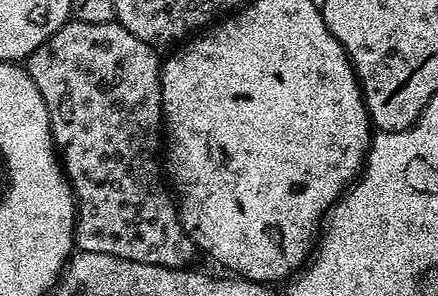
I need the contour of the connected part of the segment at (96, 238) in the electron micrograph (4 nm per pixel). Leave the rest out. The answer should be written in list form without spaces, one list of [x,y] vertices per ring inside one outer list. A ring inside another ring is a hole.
[[[68,21],[53,32],[51,36],[36,51],[32,52],[26,60],[26,70],[29,77],[38,85],[42,93],[42,101],[46,101],[48,119],[52,123],[52,142],[58,152],[62,171],[70,184],[70,191],[74,196],[74,243],[79,250],[90,253],[110,253],[110,257],[118,257],[126,261],[138,261],[146,265],[162,265],[163,267],[187,268],[188,263],[198,248],[192,244],[191,237],[184,232],[180,223],[177,204],[162,178],[162,163],[156,160],[156,150],[162,147],[162,112],[160,109],[160,68],[161,56],[156,56],[153,44],[143,43],[134,33],[130,33],[120,23],[80,23]]]

